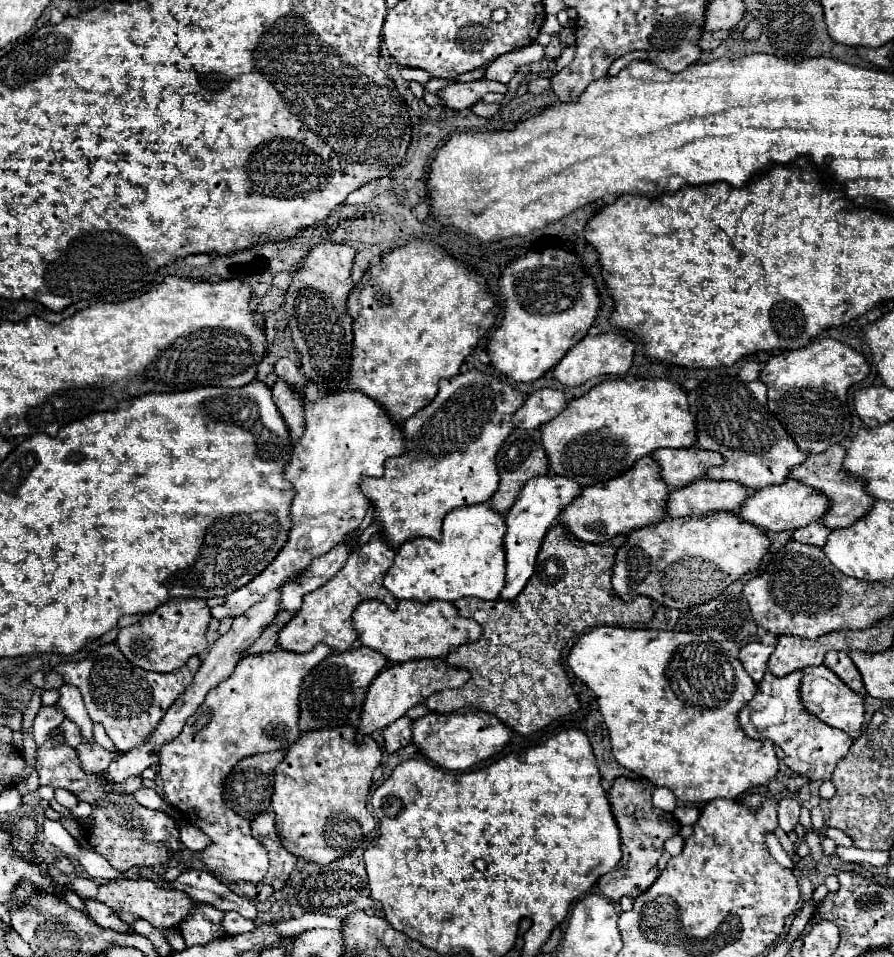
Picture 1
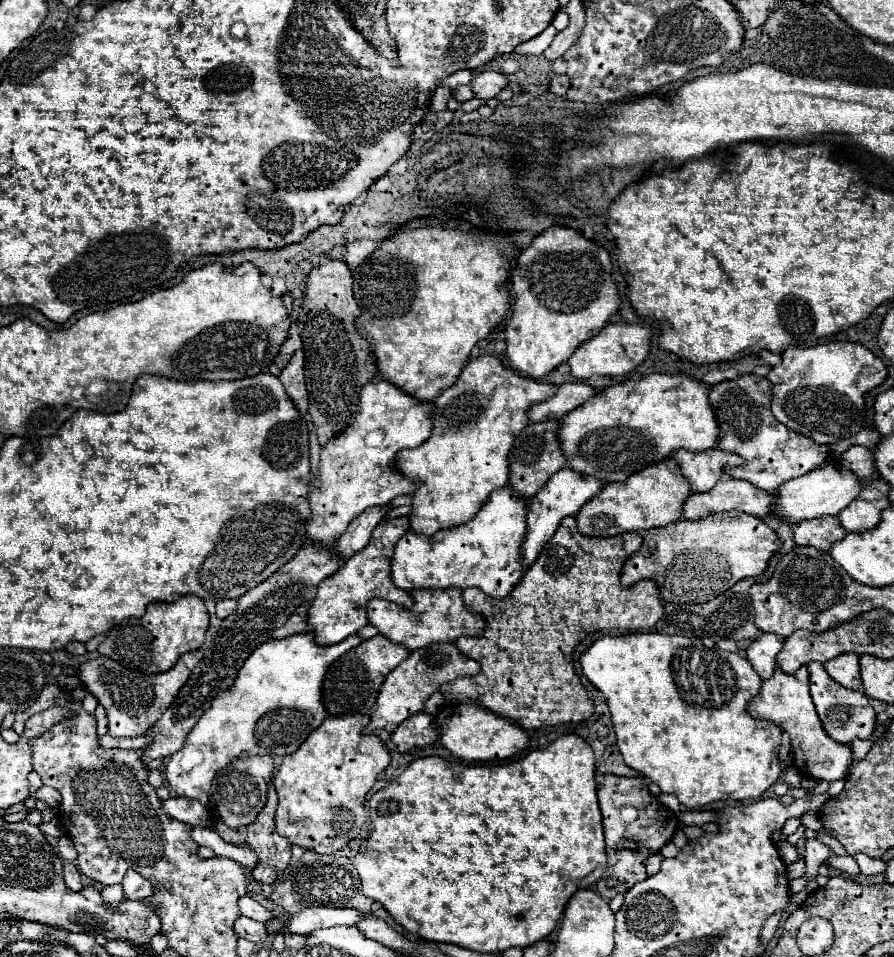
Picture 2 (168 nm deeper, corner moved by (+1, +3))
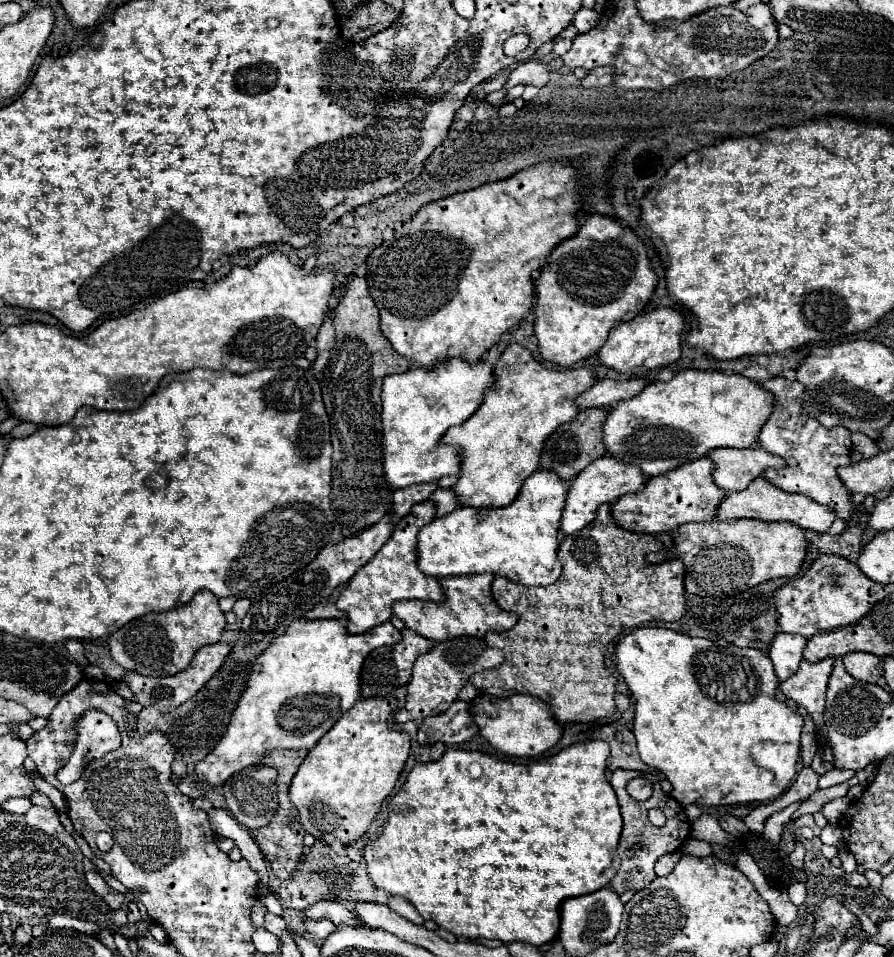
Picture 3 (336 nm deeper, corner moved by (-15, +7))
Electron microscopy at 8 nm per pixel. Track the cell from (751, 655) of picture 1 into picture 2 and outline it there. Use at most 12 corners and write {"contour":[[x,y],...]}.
{"contour":[[760,634],[746,658],[762,680],[776,668],[782,636]]}

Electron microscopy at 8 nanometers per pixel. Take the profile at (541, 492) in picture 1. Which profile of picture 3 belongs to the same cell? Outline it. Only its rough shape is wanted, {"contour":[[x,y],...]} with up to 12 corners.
{"contour":[[602,456],[572,482],[560,530],[574,534],[600,504],[644,488],[636,464]]}

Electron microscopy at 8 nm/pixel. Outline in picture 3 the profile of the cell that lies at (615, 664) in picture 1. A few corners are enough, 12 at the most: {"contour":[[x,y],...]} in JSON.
{"contour":[[666,628],[614,652],[682,806],[776,800],[802,716],[772,660]]}

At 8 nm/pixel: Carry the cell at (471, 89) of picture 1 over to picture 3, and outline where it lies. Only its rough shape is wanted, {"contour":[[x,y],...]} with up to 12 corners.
{"contour":[[530,60],[510,72],[506,88],[532,84],[542,88],[550,80],[542,62]]}

